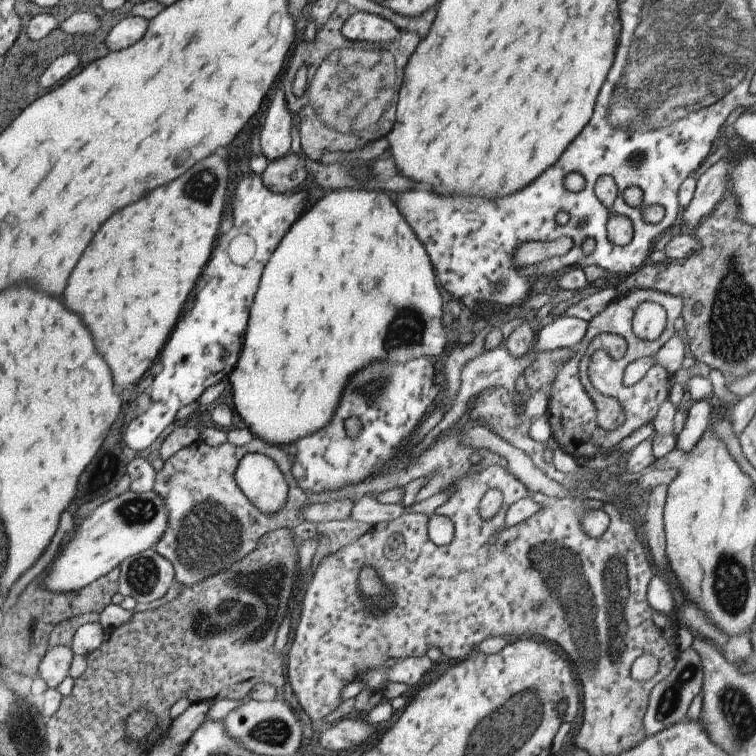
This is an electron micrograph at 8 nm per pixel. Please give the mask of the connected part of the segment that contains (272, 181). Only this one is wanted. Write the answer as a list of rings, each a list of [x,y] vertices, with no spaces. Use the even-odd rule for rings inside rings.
[[[291,152],[282,158],[270,161],[261,174],[264,186],[273,193],[296,190],[308,176],[305,163],[304,158]]]

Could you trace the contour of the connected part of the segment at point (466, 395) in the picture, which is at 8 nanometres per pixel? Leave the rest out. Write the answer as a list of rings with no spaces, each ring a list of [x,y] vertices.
[[[500,347],[494,350],[484,351],[484,353],[479,356],[474,357],[472,360],[470,359],[464,364],[464,368],[462,368],[462,382],[458,396],[456,396],[456,400],[454,400],[455,403],[453,406],[450,406],[450,410],[440,418],[435,431],[450,431],[450,428],[455,424],[464,421],[464,419],[466,419],[464,413],[466,414],[466,412],[469,411],[468,402],[470,402],[476,394],[484,392],[486,388],[504,386],[508,391],[511,391],[518,377],[524,375],[526,368],[532,364],[532,360],[534,360],[532,354],[526,353],[522,358],[514,358],[514,356],[510,356],[510,353],[506,349]]]

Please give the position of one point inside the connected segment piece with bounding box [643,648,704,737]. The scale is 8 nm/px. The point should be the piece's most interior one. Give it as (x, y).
(669, 701)

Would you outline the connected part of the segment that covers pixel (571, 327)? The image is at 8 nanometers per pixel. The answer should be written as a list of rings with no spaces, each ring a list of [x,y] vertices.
[[[560,315],[551,324],[546,324],[538,335],[538,350],[568,349],[578,344],[588,330],[588,322],[581,318]]]

